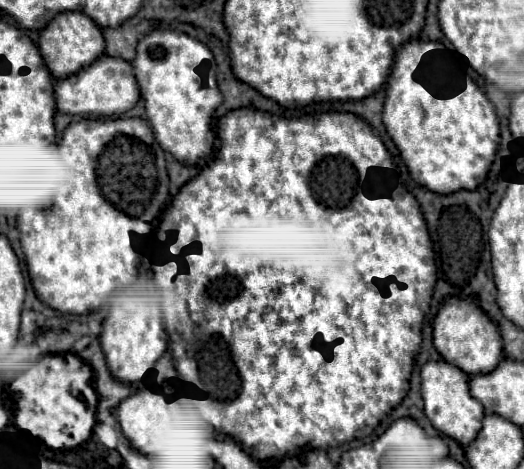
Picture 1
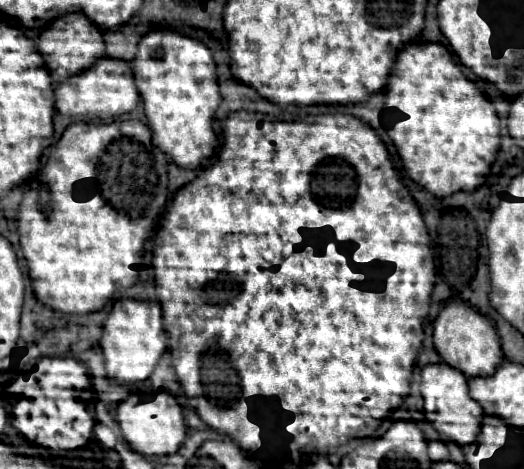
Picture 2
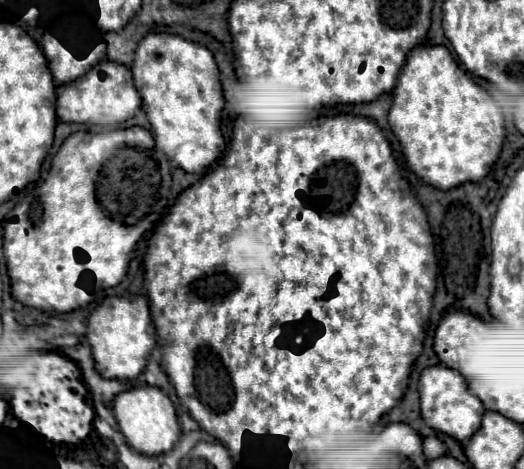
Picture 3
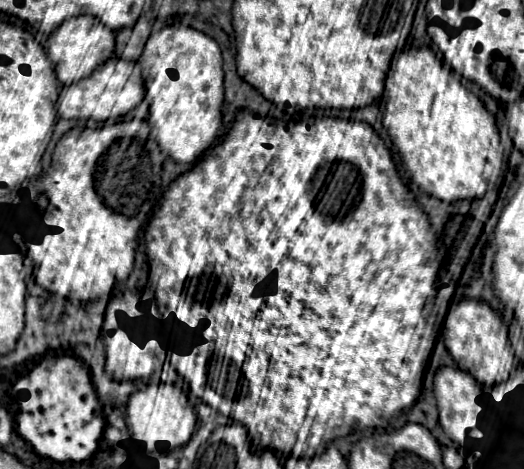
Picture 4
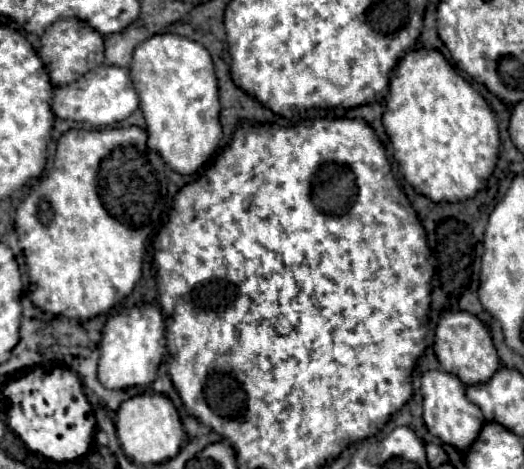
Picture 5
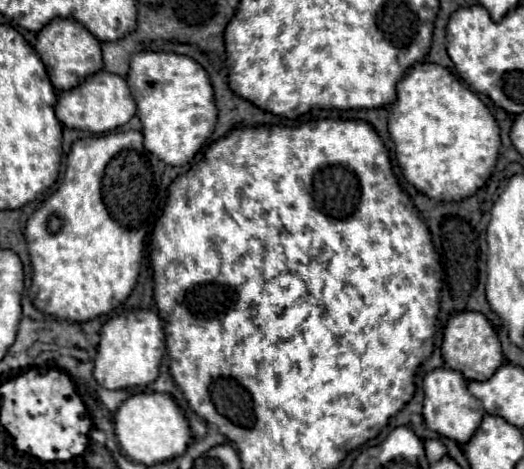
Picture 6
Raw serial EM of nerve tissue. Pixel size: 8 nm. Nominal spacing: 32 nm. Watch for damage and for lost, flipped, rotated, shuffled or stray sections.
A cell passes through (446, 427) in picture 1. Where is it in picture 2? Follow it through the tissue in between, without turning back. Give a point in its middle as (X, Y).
(449, 410)

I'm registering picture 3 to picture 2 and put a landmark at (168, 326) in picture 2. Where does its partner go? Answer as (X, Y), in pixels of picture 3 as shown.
(157, 320)

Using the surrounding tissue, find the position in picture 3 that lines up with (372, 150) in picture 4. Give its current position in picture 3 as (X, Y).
(372, 146)

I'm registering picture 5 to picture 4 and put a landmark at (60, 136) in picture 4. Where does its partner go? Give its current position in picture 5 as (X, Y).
(60, 133)

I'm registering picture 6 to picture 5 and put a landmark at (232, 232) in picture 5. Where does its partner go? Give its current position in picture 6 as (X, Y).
(225, 224)

